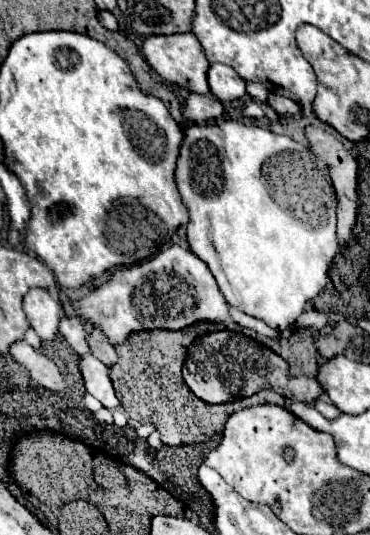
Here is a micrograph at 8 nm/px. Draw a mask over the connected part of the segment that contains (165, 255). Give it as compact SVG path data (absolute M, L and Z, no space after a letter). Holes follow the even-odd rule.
M172 244L152 257L152 260L144 260L132 268L118 270L110 282L104 282L94 292L90 292L86 298L74 302L74 310L78 316L86 318L92 326L98 326L104 330L108 340L112 344L124 342L130 332L146 330L146 328L164 328L164 330L180 330L186 328L198 320L210 320L210 322L226 322L228 320L228 308L226 300L218 290L218 284L208 270L208 266L194 254L189 248L183 248ZM164 274L176 276L178 280L186 282L192 288L192 298L166 298L166 290L156 290L156 278L162 278Z

